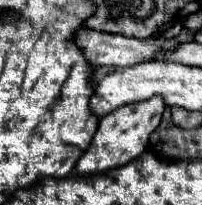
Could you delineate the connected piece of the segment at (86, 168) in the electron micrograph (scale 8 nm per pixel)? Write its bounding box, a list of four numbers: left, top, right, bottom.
[76,96,166,176]

